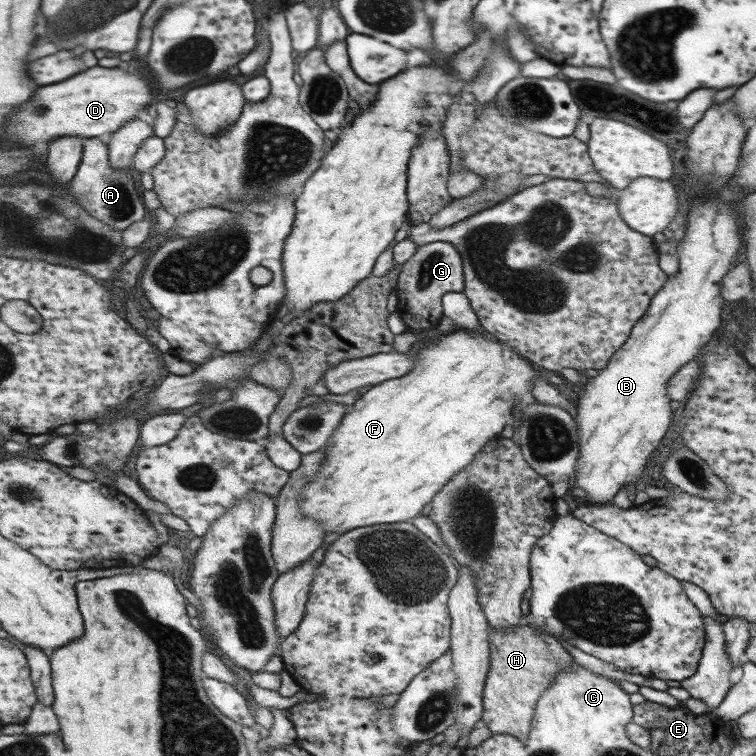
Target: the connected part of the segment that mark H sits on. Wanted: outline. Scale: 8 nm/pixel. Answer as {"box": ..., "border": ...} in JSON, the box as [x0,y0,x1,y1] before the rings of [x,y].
{"box":[482,625,574,743],"border":[[[528,625],[492,629],[490,637],[491,672],[483,692],[482,720],[492,733],[510,733],[523,743],[532,730],[536,701],[540,700],[556,673],[570,671],[574,660],[556,637]]]}

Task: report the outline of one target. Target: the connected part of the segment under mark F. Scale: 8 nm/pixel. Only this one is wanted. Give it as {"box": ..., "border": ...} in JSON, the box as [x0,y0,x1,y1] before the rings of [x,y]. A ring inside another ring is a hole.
{"box":[299,329,541,534],"border":[[[458,329],[458,331],[455,331],[448,335],[444,335],[441,332],[438,332],[437,330],[431,331],[430,334],[432,336],[437,335],[439,339],[434,340],[433,343],[431,343],[426,348],[420,349],[420,352],[419,352],[420,356],[418,356],[418,364],[416,364],[414,368],[412,368],[409,374],[406,374],[404,377],[401,377],[401,378],[390,379],[384,382],[380,382],[379,385],[371,387],[370,390],[368,390],[365,394],[362,394],[360,396],[360,399],[358,399],[352,405],[352,407],[350,407],[349,413],[344,415],[343,421],[340,422],[338,427],[336,427],[336,432],[332,433],[331,440],[328,441],[328,444],[324,448],[326,450],[326,456],[324,456],[324,462],[322,462],[322,466],[320,466],[320,470],[316,472],[316,478],[308,482],[308,485],[304,485],[304,489],[300,491],[299,510],[303,512],[306,518],[314,518],[314,520],[318,520],[318,522],[320,522],[320,524],[324,526],[324,532],[328,532],[328,534],[330,534],[330,532],[339,532],[340,534],[344,534],[348,532],[349,530],[360,528],[362,526],[379,525],[379,524],[384,524],[384,522],[386,522],[386,524],[392,524],[394,522],[406,522],[406,520],[410,520],[410,518],[414,518],[414,516],[418,516],[418,514],[420,514],[420,508],[422,508],[422,506],[426,506],[426,504],[428,504],[428,502],[430,502],[430,500],[434,498],[434,495],[436,495],[436,492],[438,492],[438,490],[440,490],[442,486],[448,484],[448,481],[452,480],[452,478],[454,478],[456,474],[460,473],[460,469],[466,467],[468,463],[474,461],[474,457],[478,455],[478,452],[484,449],[484,445],[488,444],[488,441],[494,440],[494,436],[498,436],[498,434],[502,432],[502,428],[504,428],[504,426],[508,424],[508,422],[504,420],[504,416],[506,416],[506,414],[508,414],[508,412],[512,410],[512,406],[514,406],[514,404],[522,404],[524,400],[528,400],[528,403],[537,402],[536,398],[534,398],[534,396],[530,394],[530,392],[532,392],[530,388],[532,388],[532,383],[534,383],[536,379],[541,379],[541,377],[538,377],[539,376],[538,372],[536,372],[536,370],[531,366],[531,364],[528,364],[528,362],[520,362],[520,360],[526,360],[526,358],[520,358],[520,356],[518,356],[518,354],[516,354],[514,350],[508,350],[508,346],[504,346],[504,344],[500,344],[500,342],[498,342],[496,338],[492,338],[492,334],[489,334],[485,330],[481,332],[472,332],[472,331],[466,331],[466,330],[461,330],[461,329]],[[496,346],[498,346],[498,348],[500,348],[500,346],[504,346],[504,352],[506,352],[506,354],[504,354],[504,356],[502,356],[502,354],[500,354],[500,356],[496,356],[496,354],[492,354],[492,348],[496,348]]]}

